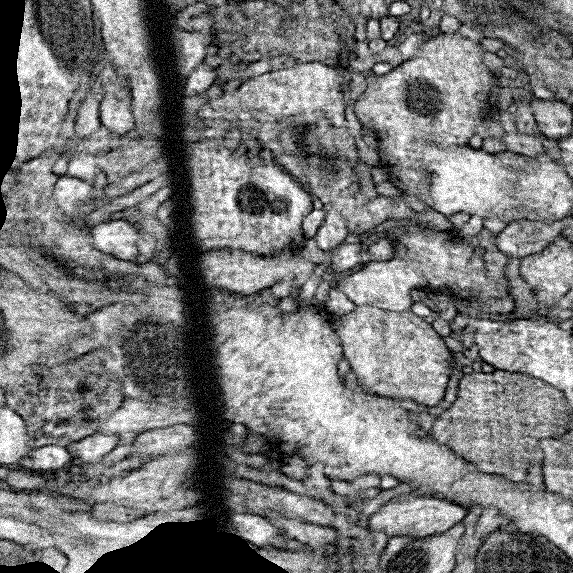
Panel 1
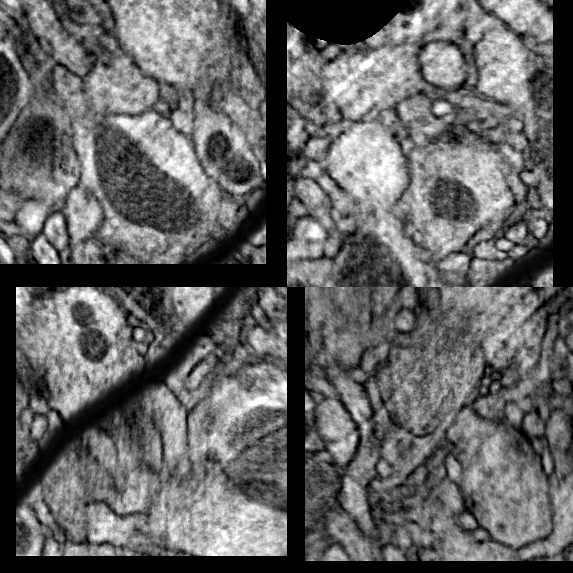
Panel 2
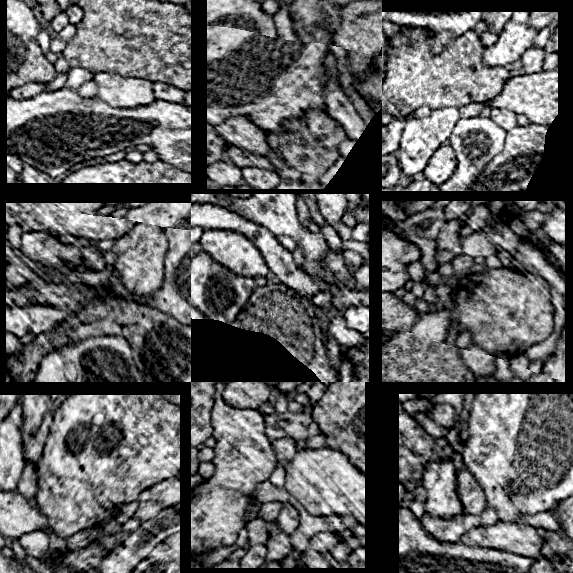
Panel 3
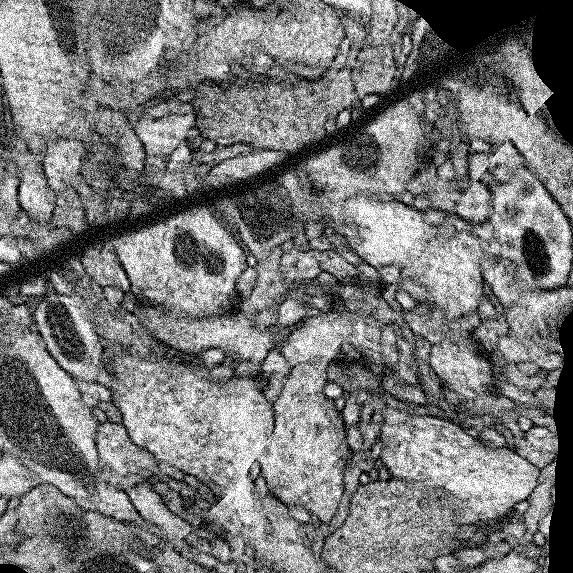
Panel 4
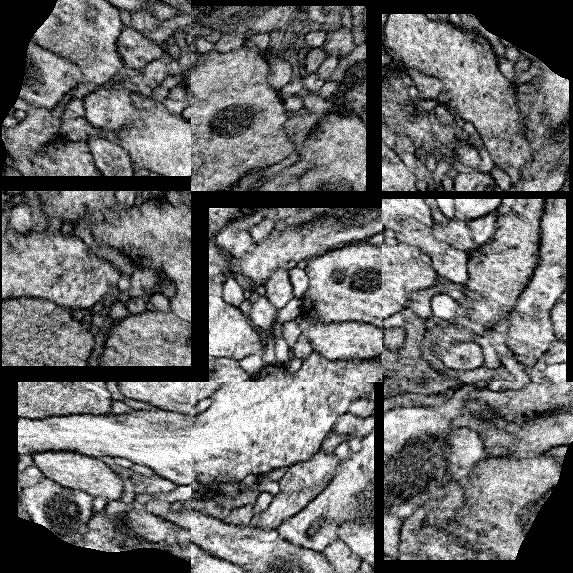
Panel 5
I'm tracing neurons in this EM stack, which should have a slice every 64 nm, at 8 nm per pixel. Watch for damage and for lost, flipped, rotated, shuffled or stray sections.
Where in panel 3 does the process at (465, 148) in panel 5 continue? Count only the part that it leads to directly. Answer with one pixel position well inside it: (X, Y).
(472, 498)

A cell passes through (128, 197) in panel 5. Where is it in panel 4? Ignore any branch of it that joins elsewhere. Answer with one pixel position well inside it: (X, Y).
(407, 368)

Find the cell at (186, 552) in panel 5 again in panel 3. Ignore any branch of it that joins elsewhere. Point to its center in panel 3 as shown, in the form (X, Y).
(34, 320)

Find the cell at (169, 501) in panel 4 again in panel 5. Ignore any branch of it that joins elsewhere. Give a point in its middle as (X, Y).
(244, 517)

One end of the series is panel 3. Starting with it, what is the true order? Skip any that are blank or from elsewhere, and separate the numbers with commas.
3, 2, 4, 1, 5

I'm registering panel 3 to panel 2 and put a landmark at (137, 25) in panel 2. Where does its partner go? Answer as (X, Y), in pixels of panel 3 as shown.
(89, 222)

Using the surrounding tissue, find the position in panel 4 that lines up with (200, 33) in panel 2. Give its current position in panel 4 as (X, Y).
(173, 399)

